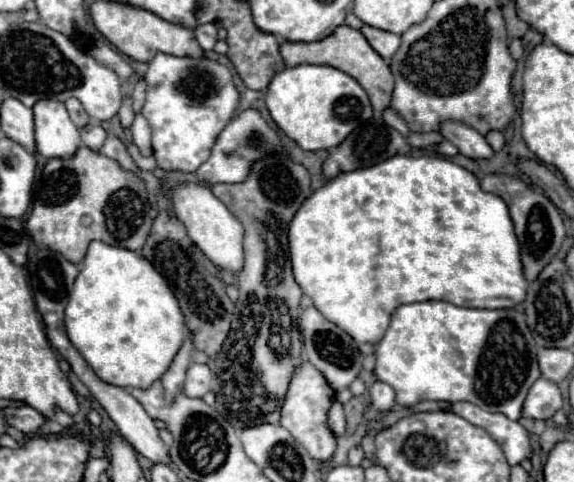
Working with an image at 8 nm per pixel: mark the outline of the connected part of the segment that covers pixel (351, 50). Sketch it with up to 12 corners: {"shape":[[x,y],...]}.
{"shape":[[339,25],[315,43],[285,41],[287,67],[351,73],[375,113],[391,105],[389,63],[357,29]]}

